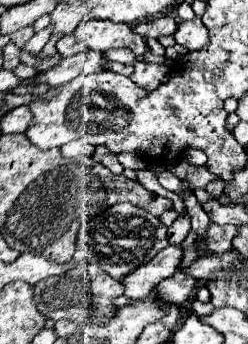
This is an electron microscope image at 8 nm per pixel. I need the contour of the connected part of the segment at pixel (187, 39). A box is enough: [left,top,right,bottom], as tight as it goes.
[173,16,209,52]

